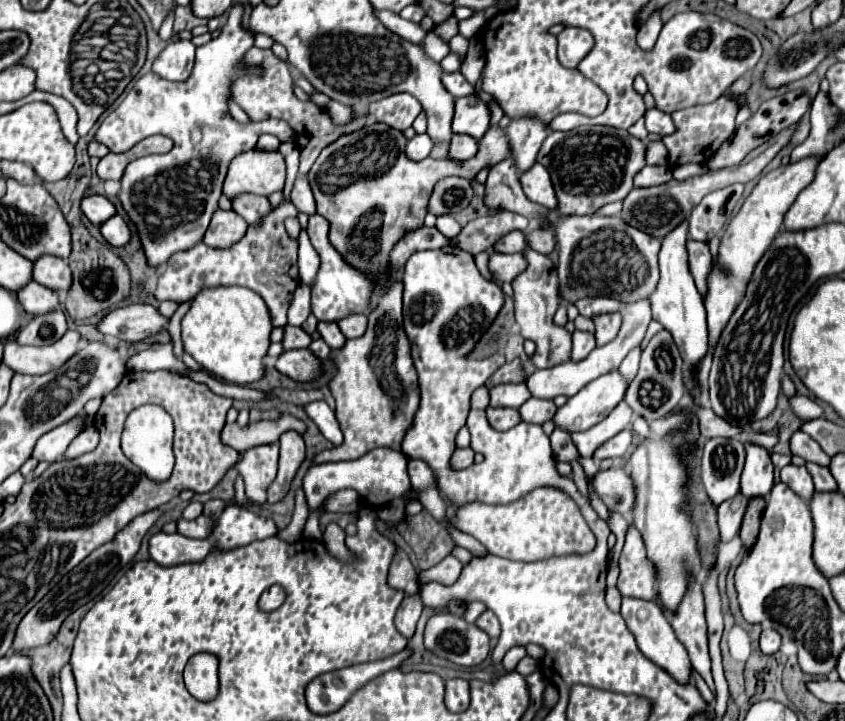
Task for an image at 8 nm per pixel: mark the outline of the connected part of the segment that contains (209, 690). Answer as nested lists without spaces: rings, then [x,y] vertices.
[[[210,653],[192,655],[184,669],[184,681],[196,699],[214,699],[218,695],[218,657]]]

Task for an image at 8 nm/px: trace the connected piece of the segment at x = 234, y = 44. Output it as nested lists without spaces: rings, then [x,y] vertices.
[[[234,3],[228,11],[226,25],[220,29],[220,35],[216,39],[212,39],[210,43],[196,49],[196,65],[194,65],[192,75],[186,81],[172,83],[172,81],[158,77],[156,73],[146,73],[144,77],[140,77],[136,81],[136,85],[130,89],[130,93],[126,95],[126,99],[118,105],[116,111],[112,111],[104,119],[104,123],[100,125],[100,129],[96,133],[96,141],[104,143],[114,153],[128,151],[134,143],[138,143],[138,139],[144,139],[148,135],[166,135],[174,141],[174,147],[168,153],[168,157],[166,157],[168,161],[164,167],[146,167],[148,163],[144,163],[144,161],[132,163],[126,169],[126,175],[122,177],[122,189],[118,195],[126,213],[138,227],[142,247],[144,247],[144,253],[146,253],[150,265],[164,265],[172,253],[190,249],[192,245],[196,245],[202,239],[214,211],[218,209],[218,199],[222,195],[222,183],[226,179],[230,161],[236,155],[254,149],[258,135],[262,135],[262,133],[276,135],[276,131],[274,131],[276,125],[282,125],[282,123],[240,125],[238,121],[234,121],[234,117],[228,111],[228,101],[232,99],[230,83],[234,83],[234,79],[238,79],[246,73],[254,73],[254,75],[262,73],[262,67],[258,67],[258,65],[254,65],[254,67],[244,65],[246,51],[254,47],[254,35],[242,27],[242,17],[244,17],[244,3]]]

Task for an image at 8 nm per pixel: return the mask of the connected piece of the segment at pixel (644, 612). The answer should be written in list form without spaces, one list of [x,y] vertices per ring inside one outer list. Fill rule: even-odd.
[[[622,597],[622,617],[626,619],[626,625],[630,627],[630,631],[634,633],[638,649],[648,659],[652,659],[656,665],[666,669],[676,681],[680,681],[680,683],[688,683],[690,681],[690,659],[688,659],[688,653],[686,653],[684,645],[676,639],[674,629],[670,627],[664,611],[658,607],[656,601]]]

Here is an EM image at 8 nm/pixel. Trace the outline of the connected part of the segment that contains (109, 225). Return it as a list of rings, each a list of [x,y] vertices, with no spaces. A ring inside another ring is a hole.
[[[114,215],[112,219],[108,219],[106,223],[100,225],[100,231],[104,235],[104,239],[114,245],[114,247],[124,247],[130,243],[132,239],[132,233],[130,233],[130,227],[126,225],[126,221],[120,217],[120,215]]]

